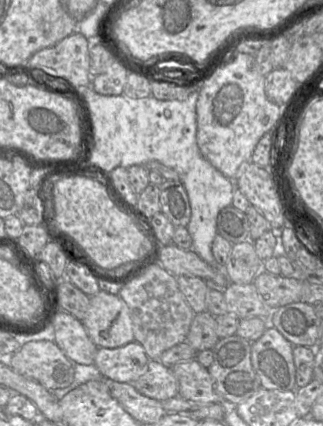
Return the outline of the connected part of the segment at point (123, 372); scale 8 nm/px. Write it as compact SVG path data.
M132 341L113 349L98 348L94 366L103 378L133 383L146 372L149 361L142 345Z

